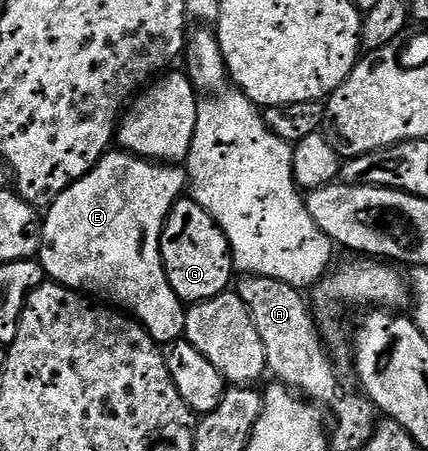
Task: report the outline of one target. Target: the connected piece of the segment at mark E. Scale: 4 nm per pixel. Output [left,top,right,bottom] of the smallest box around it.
[40,152,188,344]

